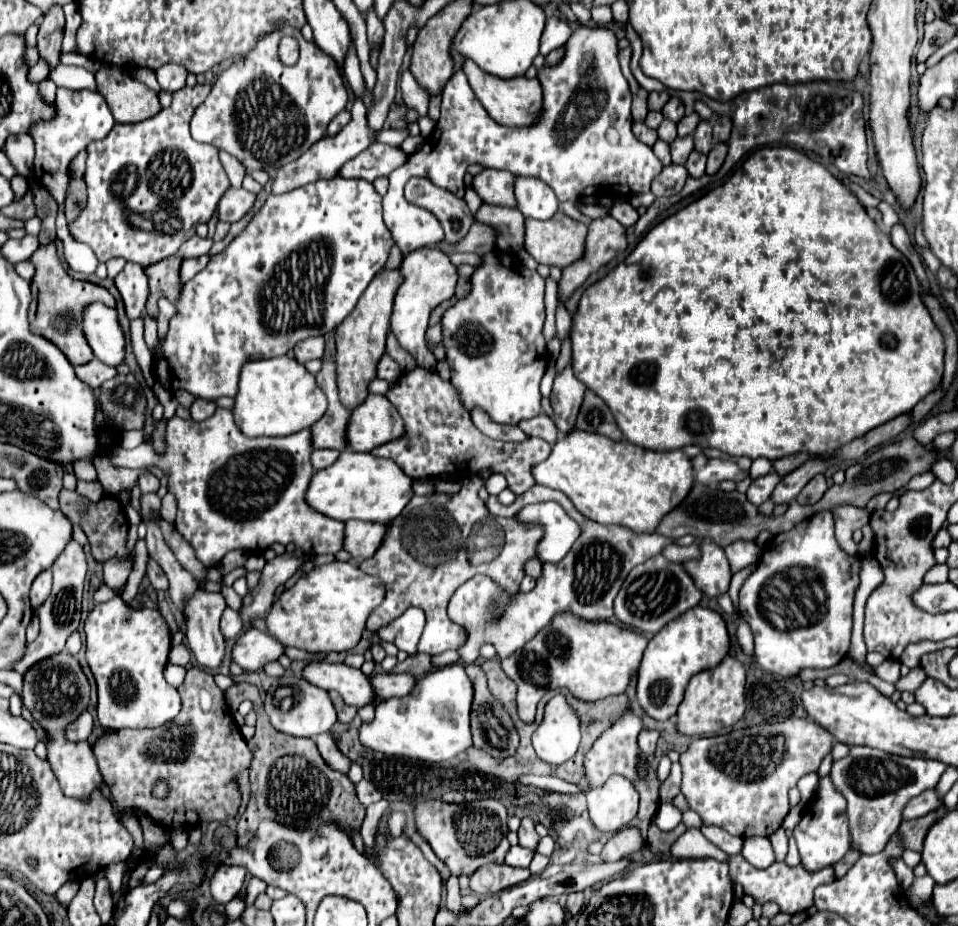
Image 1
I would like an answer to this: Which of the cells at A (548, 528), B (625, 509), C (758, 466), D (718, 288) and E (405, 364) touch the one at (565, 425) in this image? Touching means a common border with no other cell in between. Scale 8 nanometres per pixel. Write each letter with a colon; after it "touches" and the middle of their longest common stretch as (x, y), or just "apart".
A: apart
B: touches (568, 434)
C: apart
D: touches (577, 377)
E: apart

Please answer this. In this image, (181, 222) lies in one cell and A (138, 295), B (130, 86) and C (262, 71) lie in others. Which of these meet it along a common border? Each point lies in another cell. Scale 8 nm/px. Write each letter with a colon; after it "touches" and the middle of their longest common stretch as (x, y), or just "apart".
A: touches (136, 264)
B: touches (139, 121)
C: touches (191, 119)

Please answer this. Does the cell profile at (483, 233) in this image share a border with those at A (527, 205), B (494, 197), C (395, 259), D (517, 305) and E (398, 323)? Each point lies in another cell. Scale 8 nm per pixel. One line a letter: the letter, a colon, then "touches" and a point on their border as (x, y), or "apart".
A: apart
B: apart
C: apart
D: touches (488, 250)
E: touches (441, 251)

